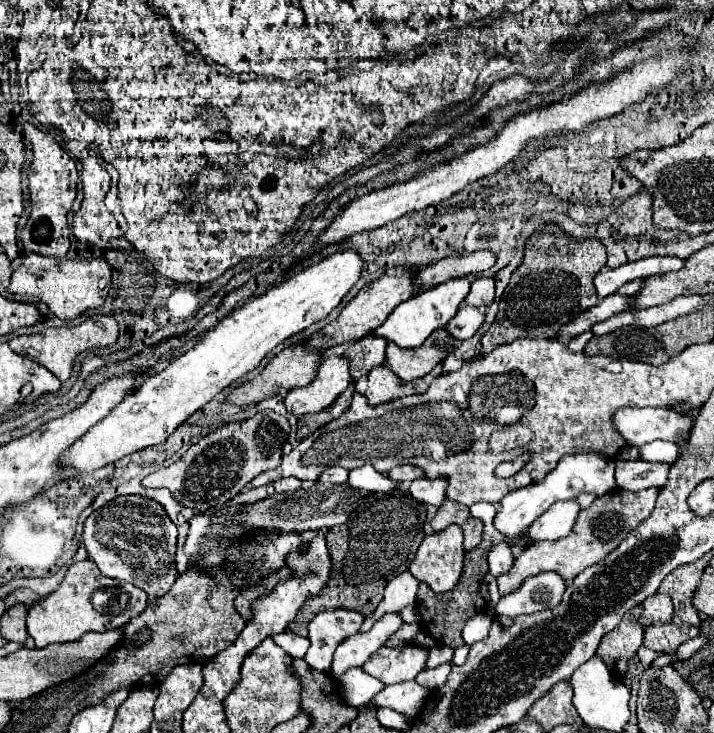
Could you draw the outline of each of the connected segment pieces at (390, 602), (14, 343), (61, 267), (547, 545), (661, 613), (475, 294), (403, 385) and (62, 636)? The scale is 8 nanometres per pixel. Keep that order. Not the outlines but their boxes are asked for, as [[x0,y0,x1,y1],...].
[[360,570,418,632],[8,314,118,382],[8,252,110,320],[498,488,660,594],[640,594,674,626],[464,278,494,308],[366,362,442,404],[28,558,146,648]]

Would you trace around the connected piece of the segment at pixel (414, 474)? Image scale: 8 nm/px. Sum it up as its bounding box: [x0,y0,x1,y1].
[388,464,424,482]

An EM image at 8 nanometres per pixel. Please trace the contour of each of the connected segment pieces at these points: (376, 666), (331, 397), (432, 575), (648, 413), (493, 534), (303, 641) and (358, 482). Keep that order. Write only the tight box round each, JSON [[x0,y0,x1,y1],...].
[[364,644,428,684],[286,356,352,416],[408,524,462,592],[612,408,692,446],[470,502,506,542],[272,630,310,658],[348,466,401,494]]

